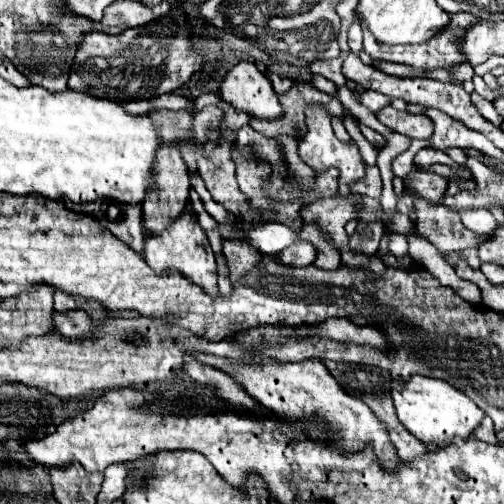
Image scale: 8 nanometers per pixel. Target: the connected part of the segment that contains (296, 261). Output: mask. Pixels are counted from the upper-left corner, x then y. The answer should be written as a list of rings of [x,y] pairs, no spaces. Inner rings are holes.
[[[302,240],[302,242],[296,242],[288,248],[284,248],[280,258],[288,266],[300,266],[302,268],[302,266],[308,266],[316,260],[316,248],[314,248],[314,244]]]

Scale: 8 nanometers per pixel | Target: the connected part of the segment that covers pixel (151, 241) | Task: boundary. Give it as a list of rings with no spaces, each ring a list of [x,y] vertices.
[[[190,200],[186,202],[186,212],[166,228],[166,232],[158,232],[158,236],[150,236],[150,232],[144,232],[144,258],[148,266],[152,266],[156,272],[176,268],[180,270],[190,282],[198,284],[204,288],[206,294],[216,296],[218,294],[218,284],[216,284],[216,258],[210,248],[210,242],[206,238],[206,232],[200,228],[196,220],[196,212],[192,210]]]

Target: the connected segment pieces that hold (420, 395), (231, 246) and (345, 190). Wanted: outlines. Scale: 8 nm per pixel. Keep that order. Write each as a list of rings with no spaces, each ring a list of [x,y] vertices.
[[[412,376],[410,380],[398,382],[392,380],[392,398],[396,406],[398,420],[406,426],[406,430],[422,440],[428,448],[448,446],[454,438],[470,438],[472,430],[482,422],[484,412],[462,392],[450,386],[444,380],[428,378],[428,376]]]
[[[224,240],[224,256],[230,268],[230,280],[236,282],[244,270],[260,264],[258,250],[246,240]]]
[[[312,104],[305,112],[306,119],[306,136],[298,140],[298,154],[300,158],[312,166],[314,170],[326,170],[326,168],[340,168],[342,176],[340,176],[340,186],[338,192],[340,194],[350,194],[350,184],[360,180],[364,176],[364,162],[360,156],[360,150],[356,144],[344,144],[340,142],[334,132],[332,132],[331,116],[321,106]]]

